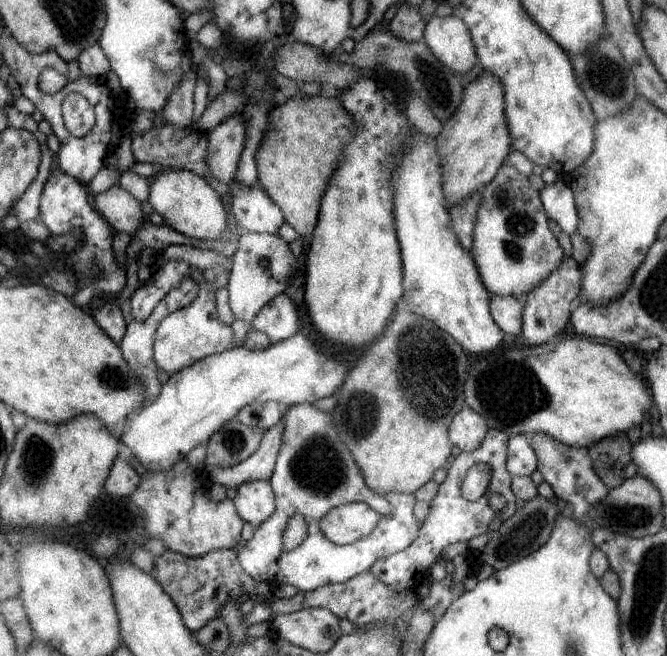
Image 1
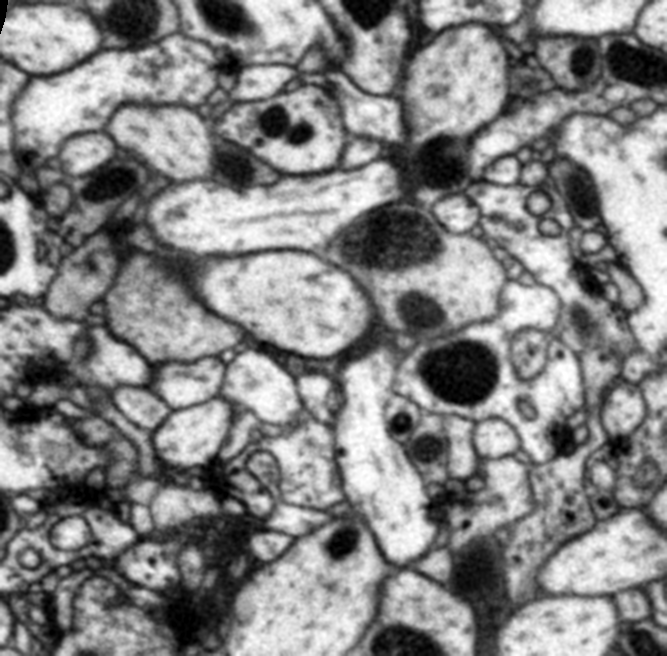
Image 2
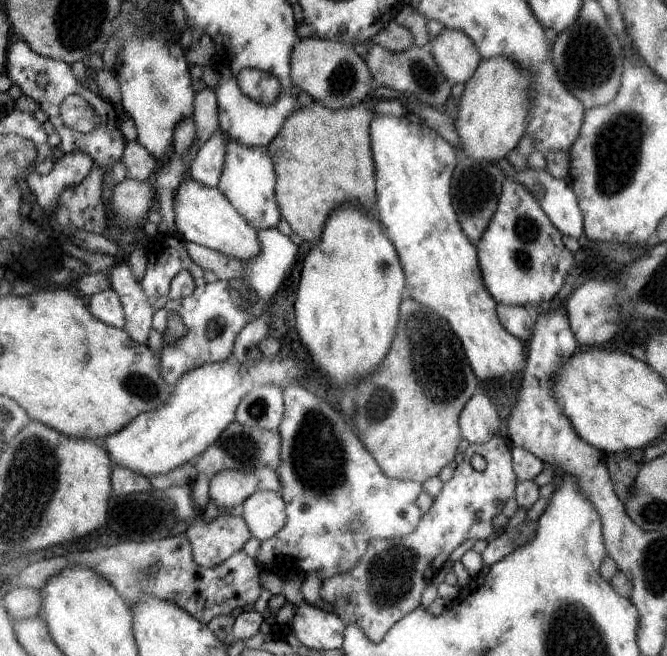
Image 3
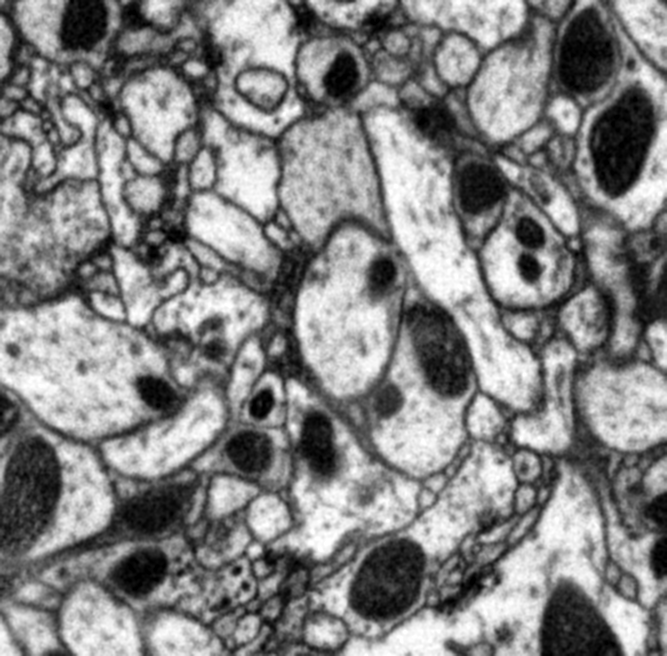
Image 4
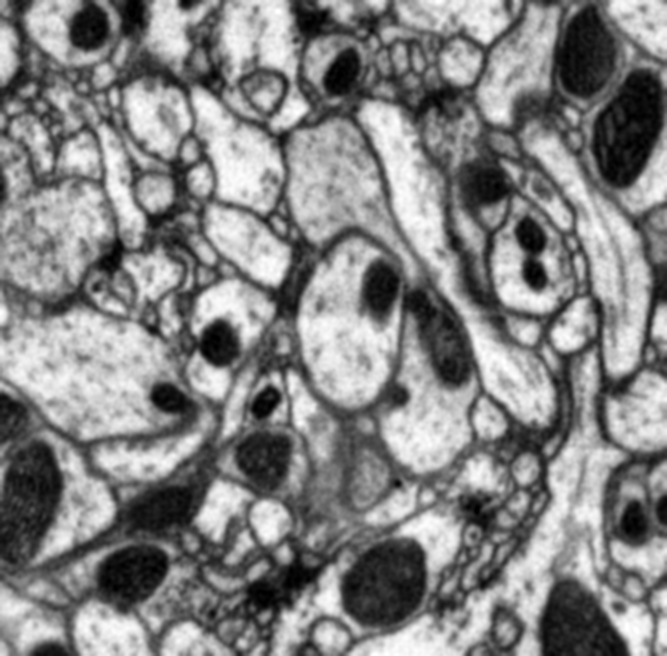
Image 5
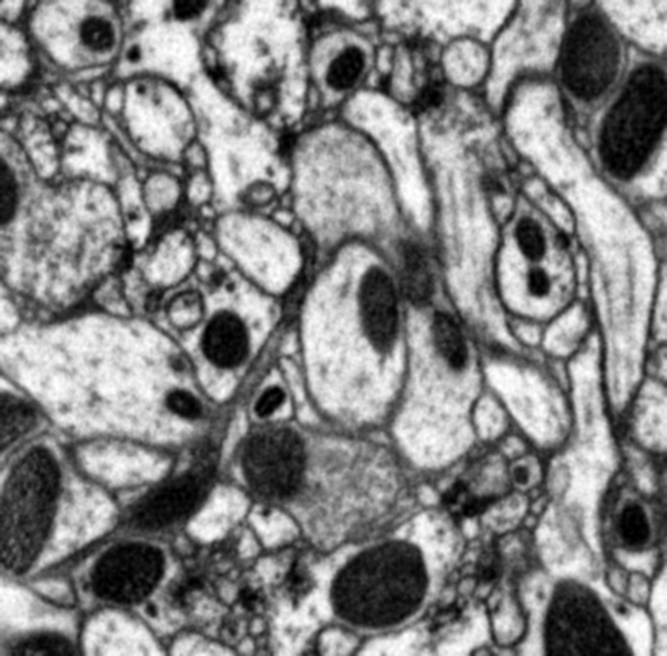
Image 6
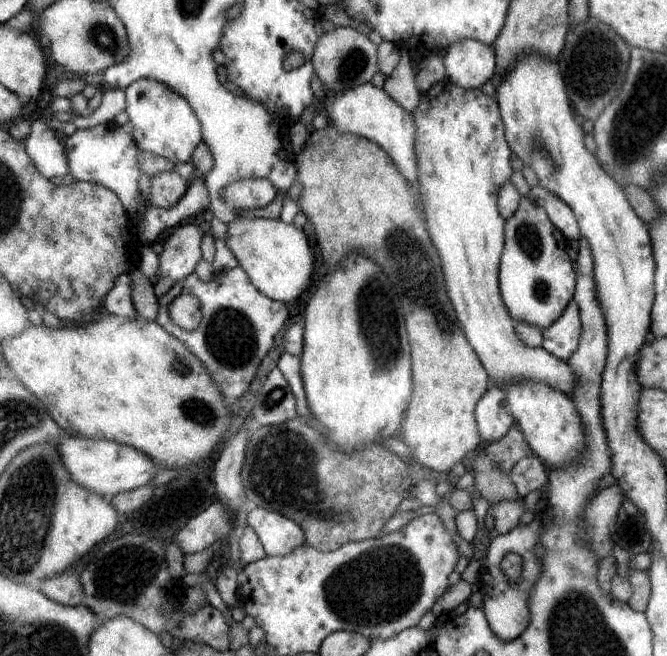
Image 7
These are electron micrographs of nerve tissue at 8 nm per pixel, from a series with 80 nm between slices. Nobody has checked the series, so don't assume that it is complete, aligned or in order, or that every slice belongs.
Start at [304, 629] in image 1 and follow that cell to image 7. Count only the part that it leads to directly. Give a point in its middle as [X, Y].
[342, 649]

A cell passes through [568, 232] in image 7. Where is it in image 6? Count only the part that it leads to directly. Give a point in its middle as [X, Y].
[536, 189]

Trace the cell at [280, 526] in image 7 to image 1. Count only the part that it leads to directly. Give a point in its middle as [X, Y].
[257, 502]

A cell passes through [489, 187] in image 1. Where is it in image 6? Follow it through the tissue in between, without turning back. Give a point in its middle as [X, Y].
[533, 270]

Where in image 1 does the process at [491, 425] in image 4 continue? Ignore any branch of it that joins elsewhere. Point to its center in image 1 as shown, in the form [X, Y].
[468, 430]

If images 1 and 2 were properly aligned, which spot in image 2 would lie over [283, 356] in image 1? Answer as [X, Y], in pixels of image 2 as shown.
[350, 383]

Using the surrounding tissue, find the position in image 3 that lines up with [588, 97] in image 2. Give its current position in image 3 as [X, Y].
[613, 528]

